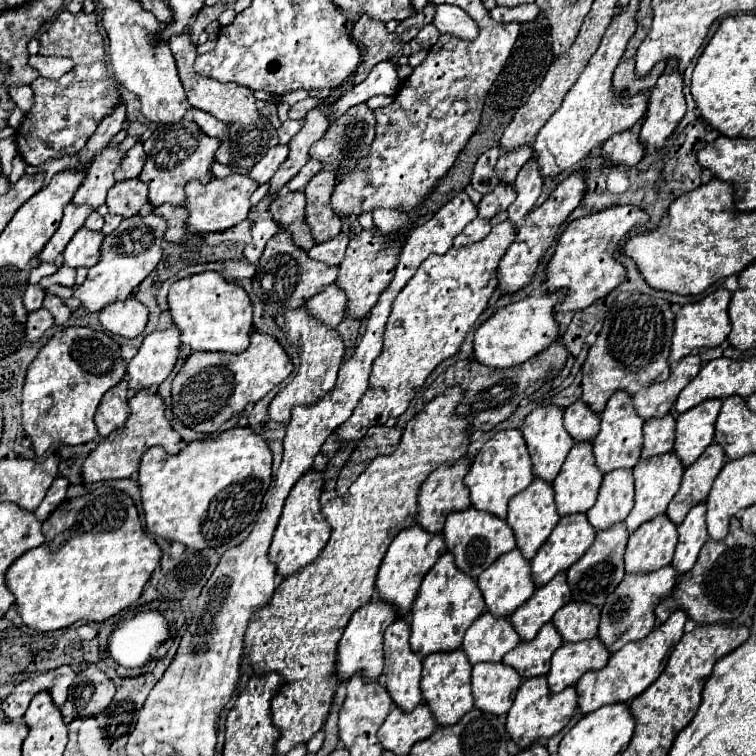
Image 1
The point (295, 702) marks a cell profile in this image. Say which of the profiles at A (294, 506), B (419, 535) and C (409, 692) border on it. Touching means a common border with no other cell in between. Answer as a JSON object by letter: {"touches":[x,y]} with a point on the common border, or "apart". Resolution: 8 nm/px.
{"A":{"touches":[321,549]},"B":{"touches":[385,555]},"C":"apart"}

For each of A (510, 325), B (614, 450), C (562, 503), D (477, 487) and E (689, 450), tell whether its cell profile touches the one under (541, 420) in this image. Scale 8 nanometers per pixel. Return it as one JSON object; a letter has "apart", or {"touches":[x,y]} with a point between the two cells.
{"A":"apart","B":"apart","C":{"touches":[563,463]},"D":{"touches":[528,452]},"E":"apart"}

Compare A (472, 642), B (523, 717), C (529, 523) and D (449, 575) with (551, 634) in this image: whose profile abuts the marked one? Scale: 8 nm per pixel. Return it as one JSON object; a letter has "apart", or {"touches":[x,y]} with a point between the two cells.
{"A":{"touches":[509,651]},"B":{"touches":[534,676]},"C":"apart","D":"apart"}

